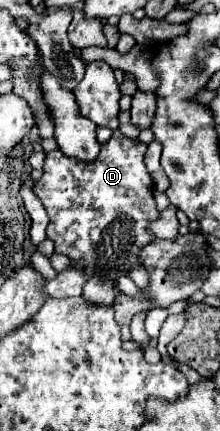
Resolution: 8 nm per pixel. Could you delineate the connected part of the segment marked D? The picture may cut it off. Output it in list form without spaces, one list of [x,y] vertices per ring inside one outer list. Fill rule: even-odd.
[[[114,130],[110,140],[100,146],[100,154],[94,162],[70,158],[60,150],[46,152],[44,176],[34,184],[34,194],[40,198],[48,212],[50,224],[46,228],[46,234],[48,238],[52,238],[56,252],[66,254],[70,260],[84,260],[88,264],[88,282],[84,284],[84,298],[88,298],[88,302],[112,306],[118,276],[128,274],[132,268],[140,266],[140,262],[136,262],[136,252],[140,252],[140,248],[154,240],[154,236],[146,232],[146,226],[158,218],[158,210],[154,202],[154,192],[150,188],[152,178],[146,170],[144,154],[146,144],[140,138],[124,136],[120,130]]]

